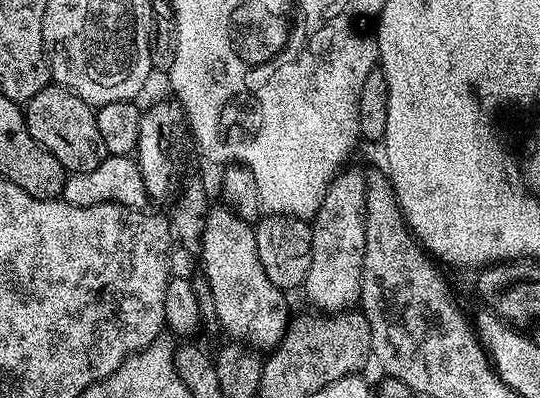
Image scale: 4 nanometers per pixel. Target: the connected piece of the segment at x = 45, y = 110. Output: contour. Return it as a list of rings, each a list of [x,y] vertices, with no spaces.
[[[56,84],[42,85],[37,94],[23,106],[25,131],[59,164],[66,172],[80,172],[96,166],[99,161],[97,119],[94,107],[70,90]]]

